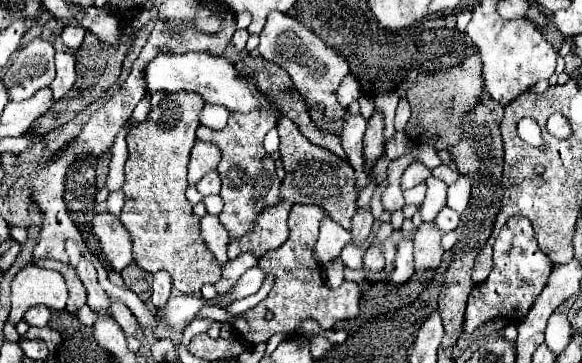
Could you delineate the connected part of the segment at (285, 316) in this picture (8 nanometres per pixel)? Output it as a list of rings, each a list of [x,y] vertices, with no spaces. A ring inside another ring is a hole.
[[[293,205],[289,213],[289,229],[291,229],[289,239],[281,247],[265,253],[259,259],[259,265],[265,269],[265,273],[275,273],[275,285],[271,293],[257,307],[249,309],[243,315],[237,315],[233,321],[237,335],[247,345],[265,343],[275,333],[285,333],[285,335],[295,333],[297,335],[295,329],[305,319],[313,319],[323,329],[331,329],[337,321],[353,319],[359,315],[361,291],[357,283],[345,281],[339,289],[331,289],[323,279],[321,265],[313,259],[313,243],[317,241],[319,223],[325,215],[327,215],[325,209],[315,207],[315,205]],[[267,311],[273,313],[269,321],[265,321]]]

